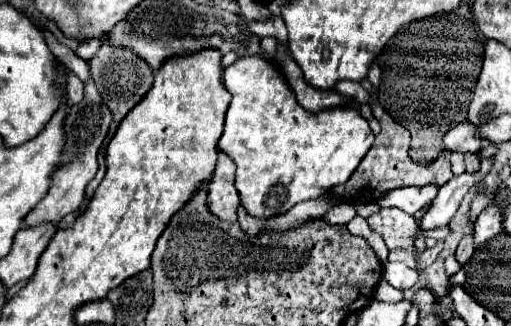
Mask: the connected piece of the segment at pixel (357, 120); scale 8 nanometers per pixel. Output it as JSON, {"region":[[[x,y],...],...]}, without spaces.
{"region":[[[265,37],[261,39],[261,55],[251,55],[249,59],[237,59],[233,65],[225,67],[223,71],[223,83],[227,87],[227,91],[233,95],[231,99],[231,105],[227,109],[227,117],[225,117],[225,129],[223,129],[223,135],[219,139],[219,149],[225,151],[235,163],[237,163],[237,175],[235,175],[235,187],[239,191],[239,197],[241,197],[241,205],[253,215],[253,217],[273,217],[273,215],[281,215],[285,211],[289,211],[295,203],[301,203],[301,201],[309,201],[309,199],[317,199],[321,195],[325,195],[331,187],[335,185],[343,185],[351,173],[357,169],[357,165],[361,163],[361,159],[365,157],[365,153],[369,151],[369,147],[373,145],[373,131],[369,127],[369,121],[359,113],[357,105],[351,103],[351,105],[345,105],[345,107],[337,107],[337,109],[323,109],[319,113],[311,113],[311,111],[305,111],[295,95],[293,95],[293,89],[289,87],[289,83],[285,83],[285,75],[281,75],[281,71],[277,71],[277,67],[273,67],[273,63],[269,63],[269,55],[275,55],[277,53],[277,39],[273,37]]]}

